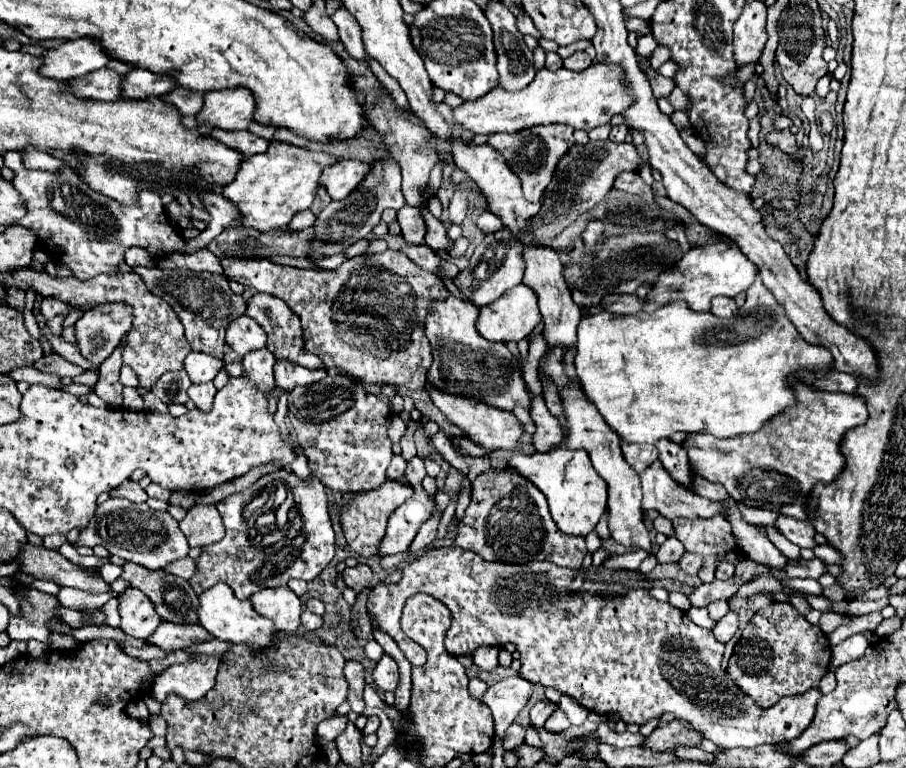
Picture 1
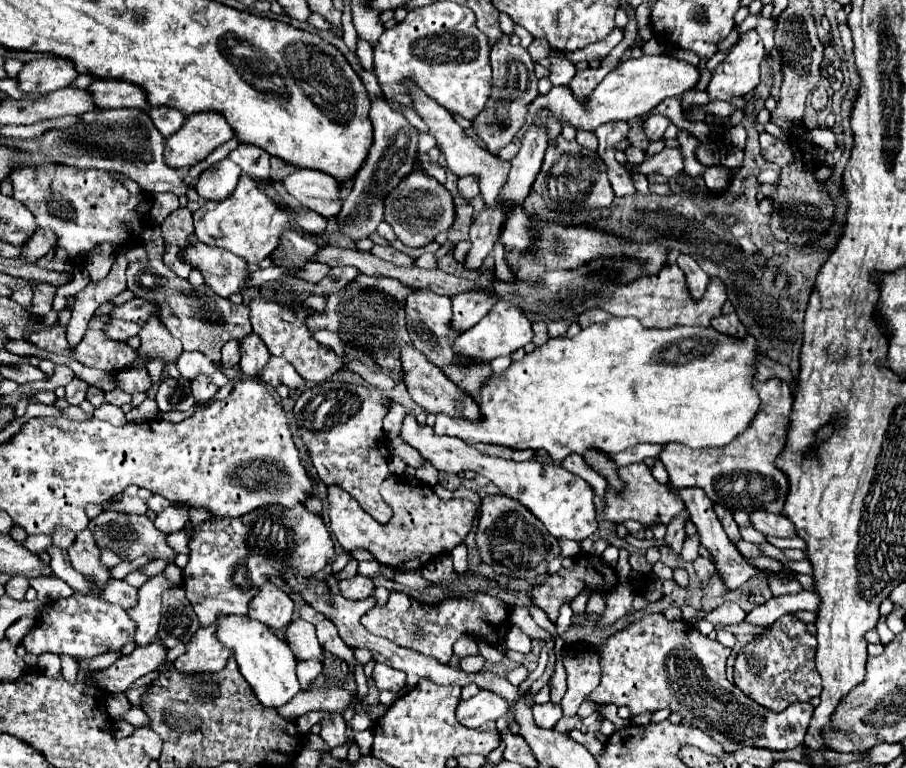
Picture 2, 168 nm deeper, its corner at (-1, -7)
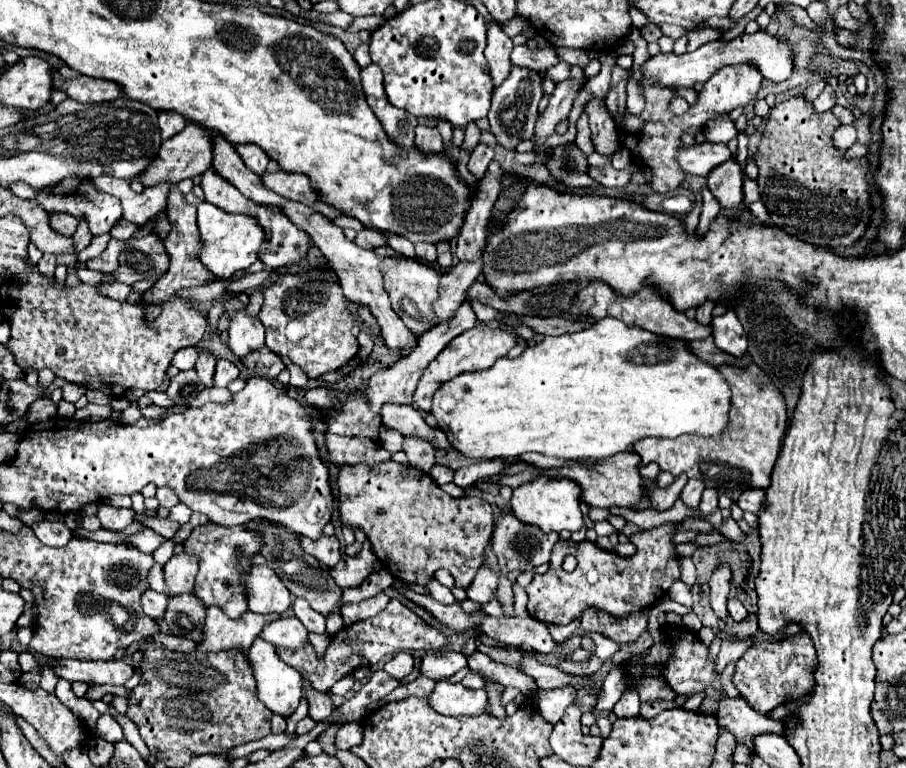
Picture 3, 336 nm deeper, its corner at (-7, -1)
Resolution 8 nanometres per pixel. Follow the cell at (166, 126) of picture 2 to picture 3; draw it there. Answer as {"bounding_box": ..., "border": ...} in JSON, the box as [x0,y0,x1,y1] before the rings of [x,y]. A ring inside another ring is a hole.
{"bounding_box":[158,112,186,140],"border":[[[158,112],[158,126],[160,126],[160,134],[162,140],[168,140],[172,136],[176,136],[178,132],[182,132],[182,128],[186,126],[186,118],[180,116],[178,112]]]}

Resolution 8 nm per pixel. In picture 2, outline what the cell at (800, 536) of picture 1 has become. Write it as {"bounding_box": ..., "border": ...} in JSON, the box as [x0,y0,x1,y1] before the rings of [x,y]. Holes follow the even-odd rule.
{"bounding_box":[750,510,798,538],"border":[[[758,510],[754,514],[750,514],[750,520],[754,524],[756,530],[760,530],[766,536],[776,536],[776,538],[798,538],[794,524],[782,516],[782,514],[772,514],[772,512],[764,512]]]}

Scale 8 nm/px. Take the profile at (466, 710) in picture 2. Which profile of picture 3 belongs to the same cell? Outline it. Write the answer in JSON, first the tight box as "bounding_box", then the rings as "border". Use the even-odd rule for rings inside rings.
{"bounding_box":[428,680,488,716],"border":[[[438,680],[432,694],[428,696],[430,708],[444,716],[478,716],[488,710],[486,690],[470,690],[460,682]]]}

